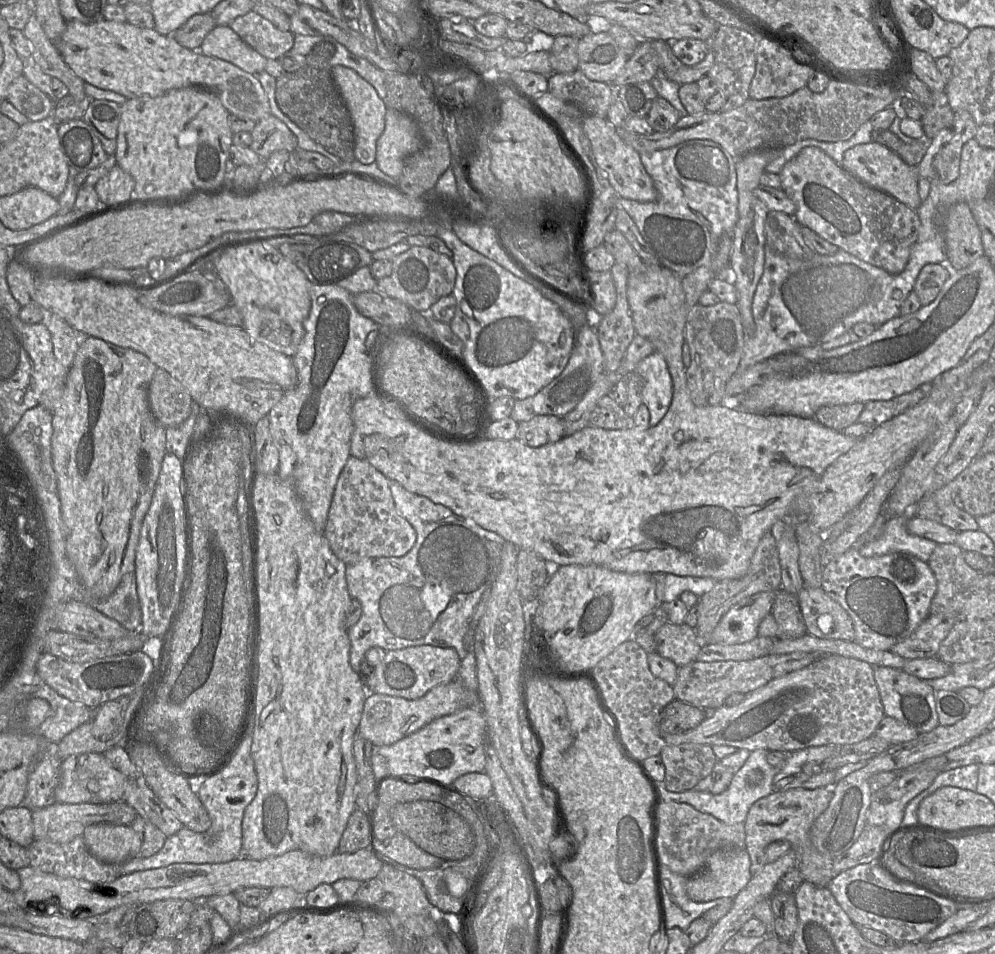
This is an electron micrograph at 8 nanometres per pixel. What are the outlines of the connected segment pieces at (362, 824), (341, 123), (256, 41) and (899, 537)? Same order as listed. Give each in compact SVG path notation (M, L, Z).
M355 809L350 815L341 836L337 852L353 853L363 848L370 848L371 827L368 822L370 813Z
M309 37L323 41L311 49L302 68L277 78L276 100L280 109L313 140L342 161L353 162L356 160L354 124L332 75L330 59L339 48L330 41L339 43L330 37Z
M254 10L235 18L228 26L267 59L281 58L294 44L291 31L279 30Z
M908 513L904 516L888 517L882 534L857 548L860 555L872 558L895 552L905 552L927 563L937 543L907 531L906 522L912 516Z

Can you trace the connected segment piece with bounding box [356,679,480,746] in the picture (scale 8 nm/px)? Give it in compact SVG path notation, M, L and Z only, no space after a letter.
M457 679L438 685L415 700L368 693L356 735L370 741L373 746L389 746L420 730L434 719L451 715L466 707L480 708L478 690L467 690Z

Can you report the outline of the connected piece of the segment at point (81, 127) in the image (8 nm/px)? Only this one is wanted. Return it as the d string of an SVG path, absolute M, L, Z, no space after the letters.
M83 118L60 122L58 136L69 167L76 169L78 173L96 168L109 156Z

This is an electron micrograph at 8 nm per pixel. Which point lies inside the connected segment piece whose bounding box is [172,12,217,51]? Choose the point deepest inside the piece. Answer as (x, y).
(190, 35)

